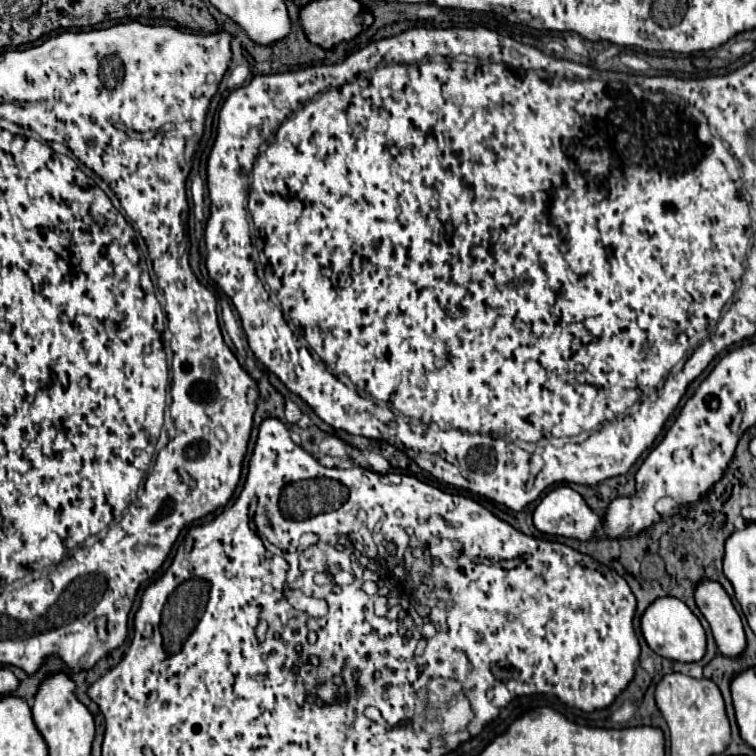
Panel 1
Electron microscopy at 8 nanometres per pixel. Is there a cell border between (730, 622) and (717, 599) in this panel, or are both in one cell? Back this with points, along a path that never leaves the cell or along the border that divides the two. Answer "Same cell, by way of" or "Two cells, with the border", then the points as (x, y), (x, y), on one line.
Same cell, by way of (727, 609)

